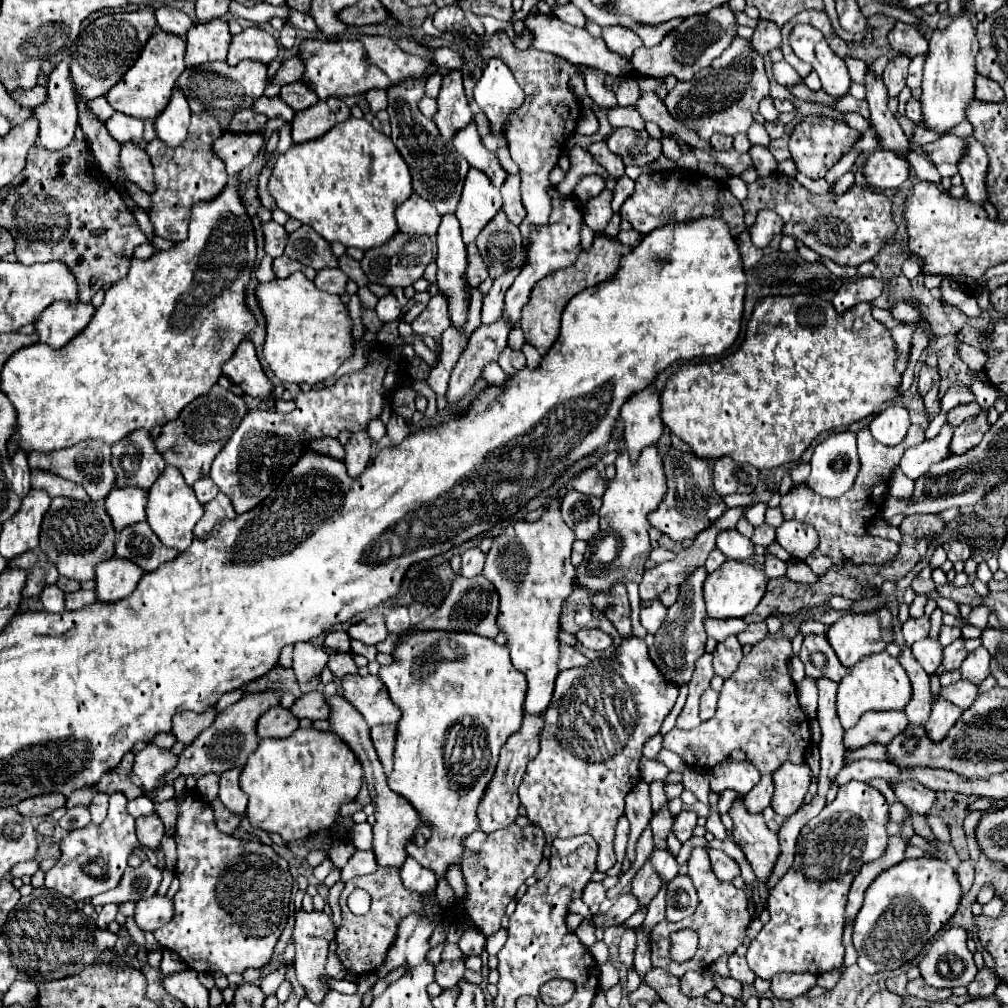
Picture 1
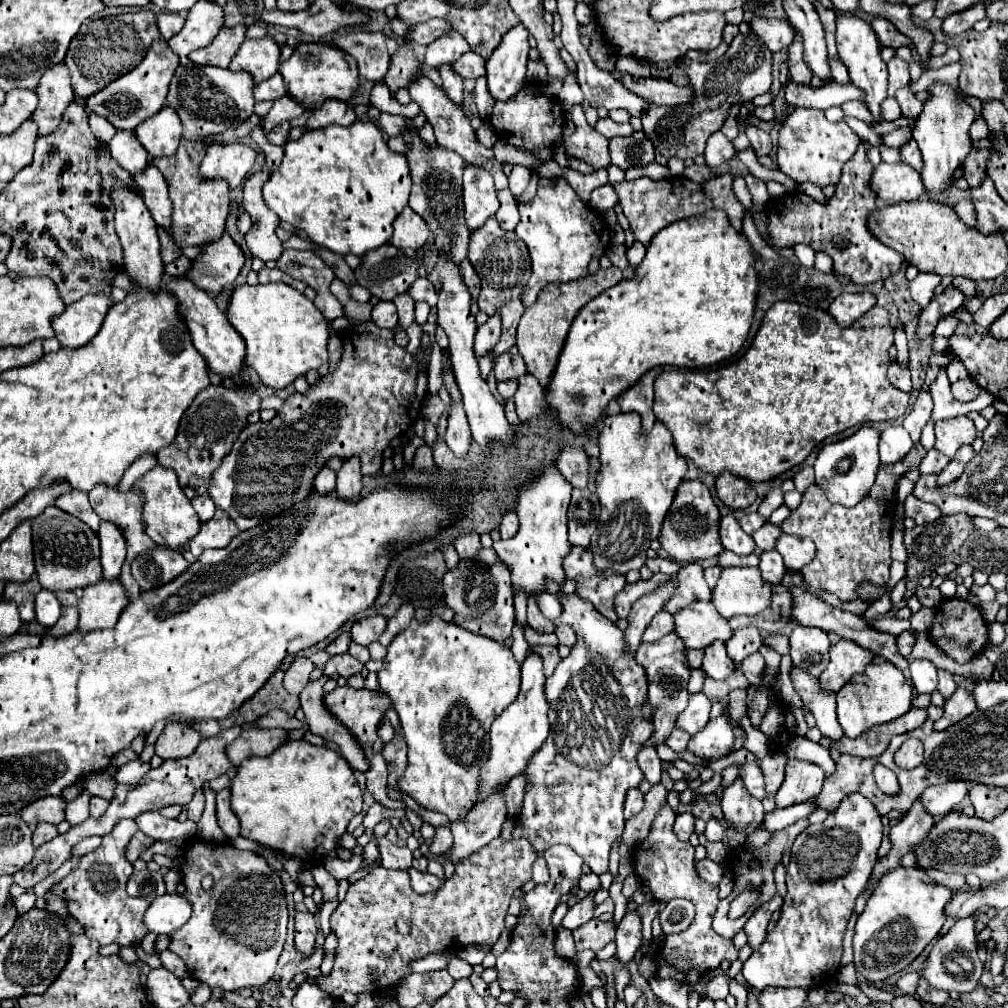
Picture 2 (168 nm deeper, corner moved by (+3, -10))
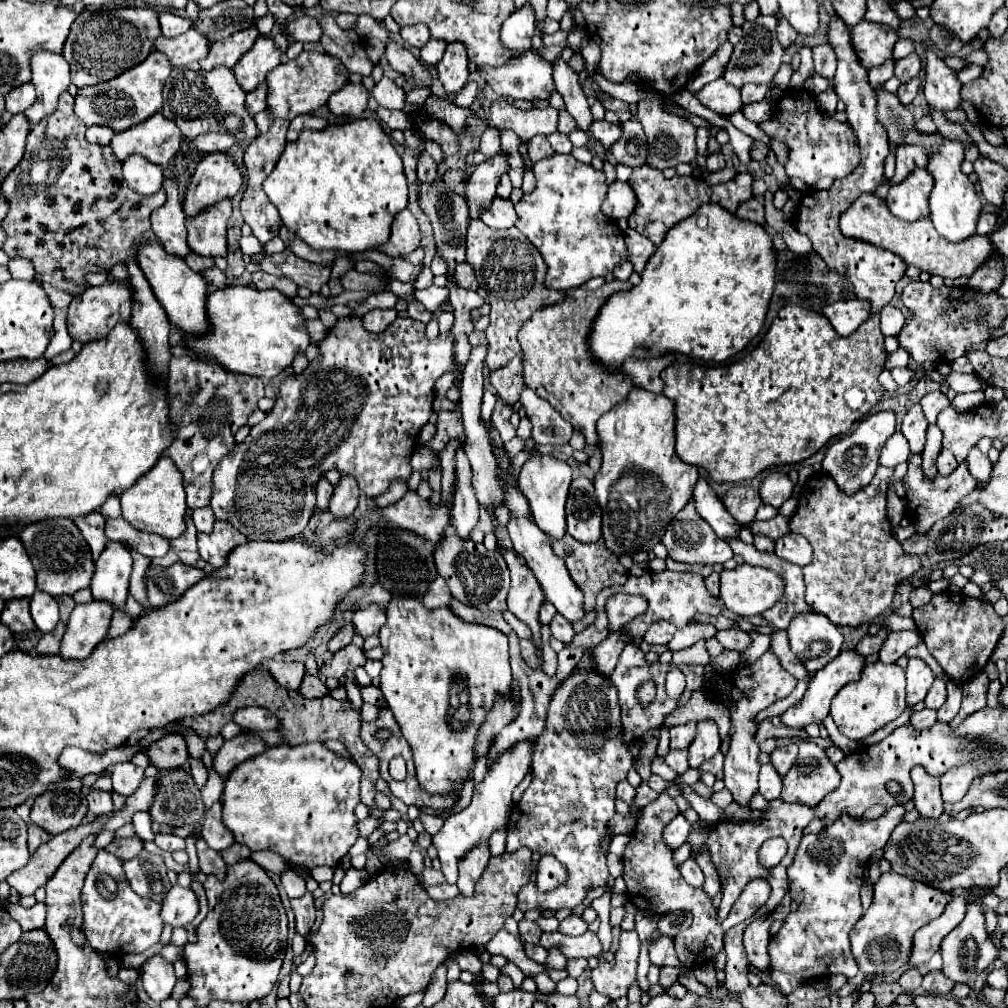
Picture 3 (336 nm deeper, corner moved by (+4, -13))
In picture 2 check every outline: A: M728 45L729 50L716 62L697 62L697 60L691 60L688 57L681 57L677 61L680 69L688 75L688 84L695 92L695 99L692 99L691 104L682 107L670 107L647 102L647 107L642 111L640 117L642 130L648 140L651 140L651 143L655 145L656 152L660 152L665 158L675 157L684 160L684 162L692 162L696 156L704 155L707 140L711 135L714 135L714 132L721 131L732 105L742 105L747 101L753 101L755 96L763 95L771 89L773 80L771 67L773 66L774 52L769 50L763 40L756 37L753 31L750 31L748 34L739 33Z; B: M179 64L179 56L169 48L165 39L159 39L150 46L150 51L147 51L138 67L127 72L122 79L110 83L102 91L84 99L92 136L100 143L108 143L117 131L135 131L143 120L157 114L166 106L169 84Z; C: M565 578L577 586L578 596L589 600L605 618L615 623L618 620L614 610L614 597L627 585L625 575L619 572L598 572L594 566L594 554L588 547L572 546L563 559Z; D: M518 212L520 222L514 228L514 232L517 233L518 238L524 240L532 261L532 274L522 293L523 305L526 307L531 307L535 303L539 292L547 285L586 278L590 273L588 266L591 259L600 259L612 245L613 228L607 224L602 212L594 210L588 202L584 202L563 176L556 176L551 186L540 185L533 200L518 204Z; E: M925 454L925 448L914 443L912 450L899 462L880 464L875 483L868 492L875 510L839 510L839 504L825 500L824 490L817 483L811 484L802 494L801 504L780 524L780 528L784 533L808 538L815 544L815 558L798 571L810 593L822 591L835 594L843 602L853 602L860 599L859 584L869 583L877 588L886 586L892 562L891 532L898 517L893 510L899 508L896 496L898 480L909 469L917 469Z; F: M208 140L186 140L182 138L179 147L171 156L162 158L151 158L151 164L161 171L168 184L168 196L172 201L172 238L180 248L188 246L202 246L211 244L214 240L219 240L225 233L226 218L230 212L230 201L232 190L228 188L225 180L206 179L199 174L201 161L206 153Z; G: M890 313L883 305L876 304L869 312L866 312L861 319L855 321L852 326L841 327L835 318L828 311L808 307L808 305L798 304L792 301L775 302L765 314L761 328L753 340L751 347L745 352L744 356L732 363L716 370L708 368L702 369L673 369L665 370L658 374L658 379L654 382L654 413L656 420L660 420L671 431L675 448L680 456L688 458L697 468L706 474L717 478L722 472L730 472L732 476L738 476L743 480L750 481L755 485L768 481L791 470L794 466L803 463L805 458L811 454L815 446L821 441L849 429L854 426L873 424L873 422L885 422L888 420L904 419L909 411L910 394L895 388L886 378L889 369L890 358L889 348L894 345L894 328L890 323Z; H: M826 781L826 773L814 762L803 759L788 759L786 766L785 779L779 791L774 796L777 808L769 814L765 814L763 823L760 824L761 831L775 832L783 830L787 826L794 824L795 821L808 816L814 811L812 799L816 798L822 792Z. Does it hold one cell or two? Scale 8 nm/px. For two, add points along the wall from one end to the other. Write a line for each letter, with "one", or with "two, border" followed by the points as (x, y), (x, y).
A: one
B: two, border (88, 113), (93, 112), (101, 115), (117, 130)
C: one
D: one
E: one
F: one
G: one
H: two, border (811, 800), (793, 803), (784, 808), (777, 808)

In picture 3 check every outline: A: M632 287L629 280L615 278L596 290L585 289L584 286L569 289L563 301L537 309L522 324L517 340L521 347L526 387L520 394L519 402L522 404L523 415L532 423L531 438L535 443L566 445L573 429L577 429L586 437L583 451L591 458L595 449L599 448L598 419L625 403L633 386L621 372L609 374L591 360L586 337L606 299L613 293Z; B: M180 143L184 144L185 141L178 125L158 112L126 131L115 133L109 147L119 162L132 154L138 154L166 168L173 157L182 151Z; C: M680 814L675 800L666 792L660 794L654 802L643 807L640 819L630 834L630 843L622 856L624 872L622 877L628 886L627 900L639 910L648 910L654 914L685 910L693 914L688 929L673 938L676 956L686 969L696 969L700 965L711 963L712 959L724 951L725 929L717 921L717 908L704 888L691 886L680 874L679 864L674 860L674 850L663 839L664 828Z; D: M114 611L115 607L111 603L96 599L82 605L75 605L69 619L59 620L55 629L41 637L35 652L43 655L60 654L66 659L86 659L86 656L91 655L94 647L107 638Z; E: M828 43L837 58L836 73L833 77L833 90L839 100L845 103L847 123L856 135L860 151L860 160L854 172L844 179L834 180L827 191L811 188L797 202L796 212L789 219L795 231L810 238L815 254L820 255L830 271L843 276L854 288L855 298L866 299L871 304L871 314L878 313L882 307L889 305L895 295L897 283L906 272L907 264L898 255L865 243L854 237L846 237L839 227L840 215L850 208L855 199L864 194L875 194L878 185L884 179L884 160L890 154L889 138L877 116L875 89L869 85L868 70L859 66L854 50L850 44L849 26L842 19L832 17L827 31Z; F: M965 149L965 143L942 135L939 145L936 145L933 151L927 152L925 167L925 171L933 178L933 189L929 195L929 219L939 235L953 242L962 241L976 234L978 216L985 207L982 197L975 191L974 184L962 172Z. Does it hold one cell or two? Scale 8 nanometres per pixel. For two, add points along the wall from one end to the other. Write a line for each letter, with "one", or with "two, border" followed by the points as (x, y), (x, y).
A: two, border (526, 387), (532, 388), (547, 400), (573, 428)
B: one
C: one
D: two, border (66, 621), (63, 637), (59, 653)
E: one
F: one

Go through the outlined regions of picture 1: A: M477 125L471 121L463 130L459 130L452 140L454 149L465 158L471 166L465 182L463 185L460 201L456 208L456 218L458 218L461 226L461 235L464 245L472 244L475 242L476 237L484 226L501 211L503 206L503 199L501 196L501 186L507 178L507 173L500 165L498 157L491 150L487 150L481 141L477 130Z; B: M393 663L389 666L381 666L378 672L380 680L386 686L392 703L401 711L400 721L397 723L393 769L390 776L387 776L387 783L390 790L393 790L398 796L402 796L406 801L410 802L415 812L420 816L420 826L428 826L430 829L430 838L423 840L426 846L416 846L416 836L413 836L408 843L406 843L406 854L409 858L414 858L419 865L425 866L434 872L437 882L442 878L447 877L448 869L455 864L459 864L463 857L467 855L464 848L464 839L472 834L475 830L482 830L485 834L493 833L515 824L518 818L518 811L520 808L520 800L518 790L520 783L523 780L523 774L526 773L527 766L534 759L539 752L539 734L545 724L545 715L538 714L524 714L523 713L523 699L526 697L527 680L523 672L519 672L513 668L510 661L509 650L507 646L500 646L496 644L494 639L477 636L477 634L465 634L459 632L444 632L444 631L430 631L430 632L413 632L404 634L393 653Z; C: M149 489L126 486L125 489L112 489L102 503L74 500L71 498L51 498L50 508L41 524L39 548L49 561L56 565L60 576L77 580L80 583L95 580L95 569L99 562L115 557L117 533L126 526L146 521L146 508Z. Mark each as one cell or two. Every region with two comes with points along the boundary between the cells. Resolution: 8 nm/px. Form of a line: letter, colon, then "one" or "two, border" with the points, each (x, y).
A: two, border (471, 167), (479, 169), (500, 189)
B: two, border (524, 714), (518, 730), (500, 749), (493, 776), (478, 802), (479, 828)
C: two, border (102, 503), (109, 518), (116, 533)

